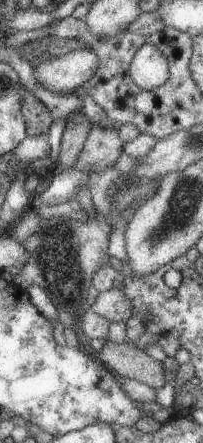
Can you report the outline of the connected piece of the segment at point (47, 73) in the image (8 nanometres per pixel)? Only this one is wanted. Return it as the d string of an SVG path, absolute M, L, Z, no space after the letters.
M92 48L78 49L60 57L47 55L33 68L33 76L44 89L58 95L70 95L92 79L99 66L98 55Z

